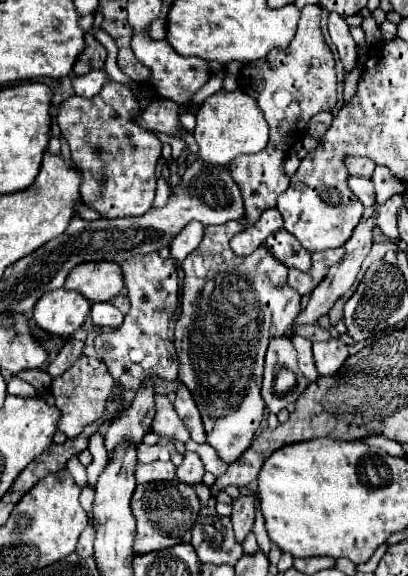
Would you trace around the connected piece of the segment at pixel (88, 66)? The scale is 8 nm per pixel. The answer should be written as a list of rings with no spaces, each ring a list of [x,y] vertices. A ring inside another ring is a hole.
[[[91,32],[85,34],[85,44],[87,44],[85,50],[75,60],[75,66],[73,66],[73,74],[75,76],[81,76],[81,74],[87,74],[91,70],[103,68],[105,58],[107,58],[107,50],[95,40],[95,36]]]

